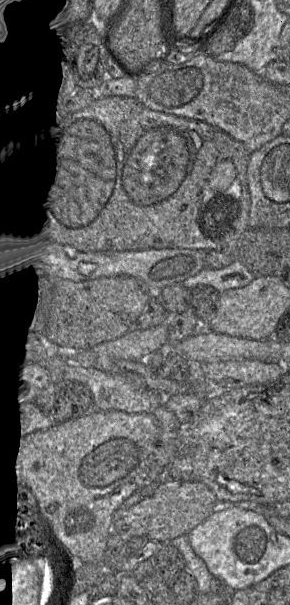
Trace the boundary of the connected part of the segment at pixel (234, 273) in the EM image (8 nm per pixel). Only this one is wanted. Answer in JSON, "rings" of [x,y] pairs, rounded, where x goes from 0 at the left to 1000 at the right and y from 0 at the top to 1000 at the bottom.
{"rings":[[[814,428],[762,445],[707,440],[683,453],[638,463],[628,471],[648,481],[676,479],[679,473],[728,473],[766,486],[859,471],[879,458],[824,428]]]}

